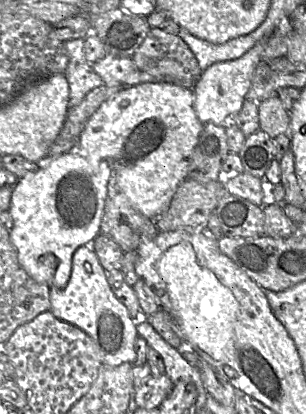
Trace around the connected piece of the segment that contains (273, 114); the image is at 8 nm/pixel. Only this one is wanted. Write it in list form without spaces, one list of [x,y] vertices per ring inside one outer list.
[[[278,96],[268,97],[258,102],[260,130],[271,138],[289,133],[290,114]]]

